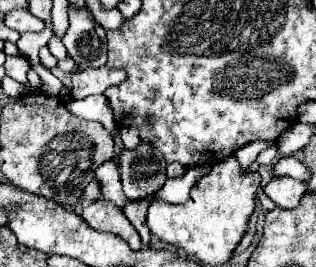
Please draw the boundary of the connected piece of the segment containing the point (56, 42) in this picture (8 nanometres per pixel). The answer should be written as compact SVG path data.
M56 35L50 39L47 45L50 53L57 59L65 59L67 56L67 50L62 43L62 39Z

